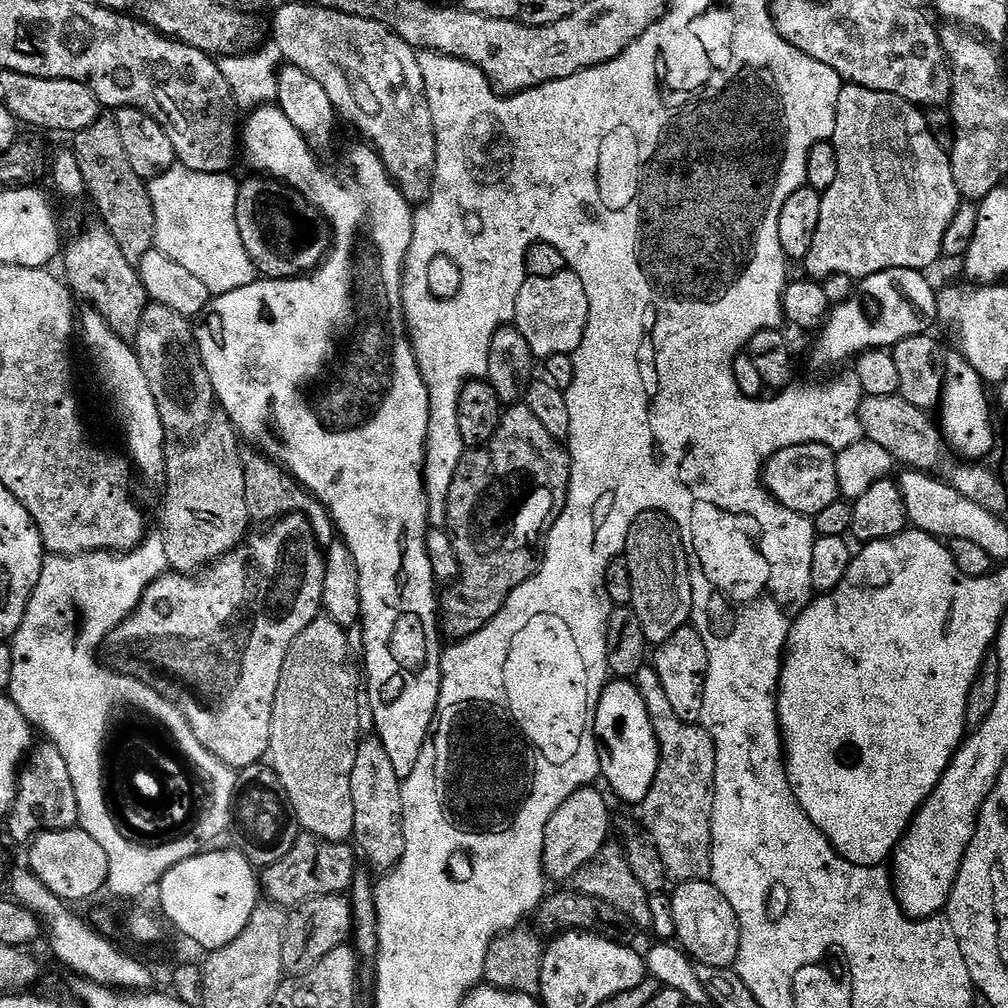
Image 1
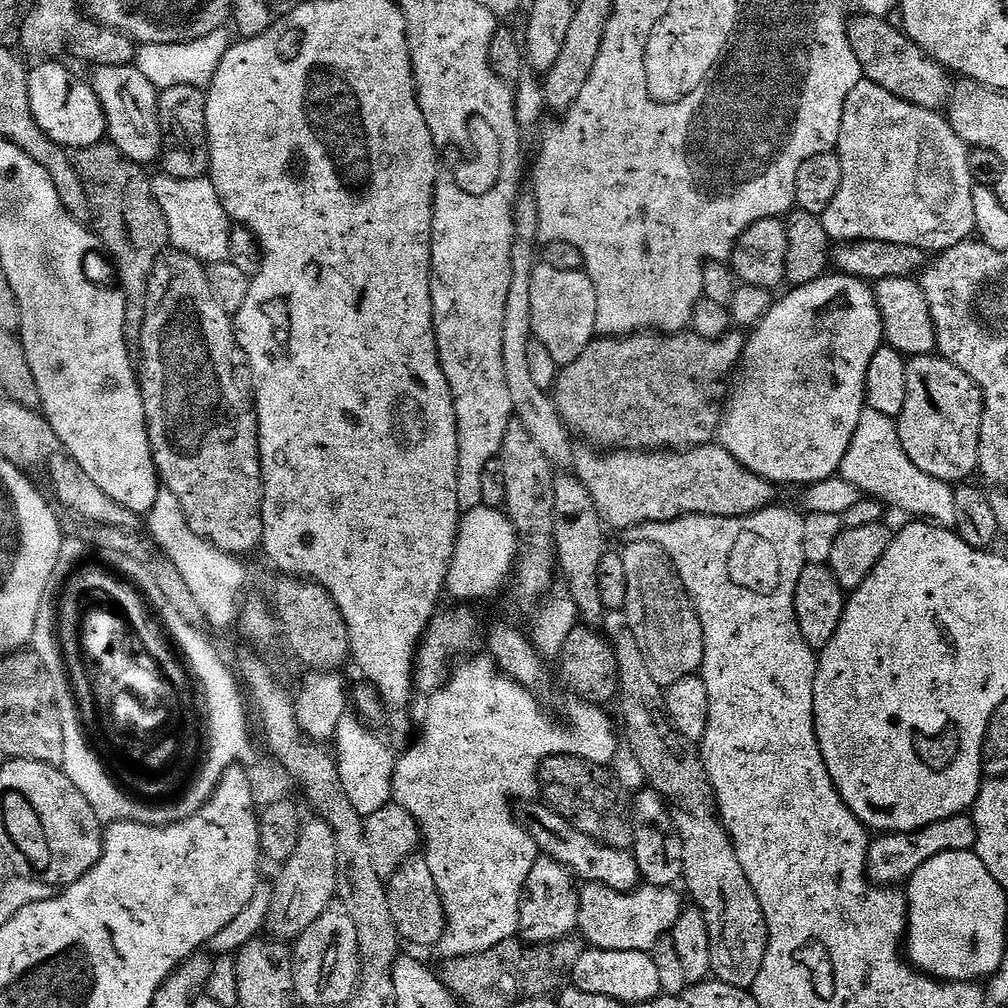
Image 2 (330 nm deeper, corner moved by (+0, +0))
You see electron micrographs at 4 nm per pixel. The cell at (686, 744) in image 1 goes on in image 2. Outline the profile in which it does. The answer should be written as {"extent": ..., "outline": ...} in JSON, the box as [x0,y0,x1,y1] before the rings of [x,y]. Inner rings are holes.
{"extent":[675,810,768,989],"outline":[[[692,810],[675,813],[676,832],[680,835],[678,863],[682,884],[692,895],[691,903],[706,918],[706,930],[710,938],[710,966],[712,976],[735,988],[751,989],[762,970],[768,945],[768,927],[764,911],[742,870],[732,846],[732,839],[724,831],[719,819],[711,820]]]}

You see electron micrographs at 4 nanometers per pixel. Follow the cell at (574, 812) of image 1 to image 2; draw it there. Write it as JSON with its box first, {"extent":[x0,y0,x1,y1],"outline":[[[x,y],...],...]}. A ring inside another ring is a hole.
{"extent":[518,858,578,944],"outline":[[[547,858],[532,863],[524,883],[518,914],[519,939],[529,944],[545,944],[571,937],[577,931],[578,888],[567,868]]]}

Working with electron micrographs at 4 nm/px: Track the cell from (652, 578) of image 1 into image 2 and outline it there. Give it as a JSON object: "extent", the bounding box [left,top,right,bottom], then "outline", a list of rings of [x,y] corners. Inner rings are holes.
{"extent":[622,542,704,686],"outline":[[[632,542],[629,545],[622,552],[626,568],[626,606],[622,616],[628,619],[627,631],[638,642],[638,650],[642,650],[650,678],[667,686],[678,682],[678,678],[697,675],[704,667],[704,635],[682,578],[666,550],[657,544]]]}

